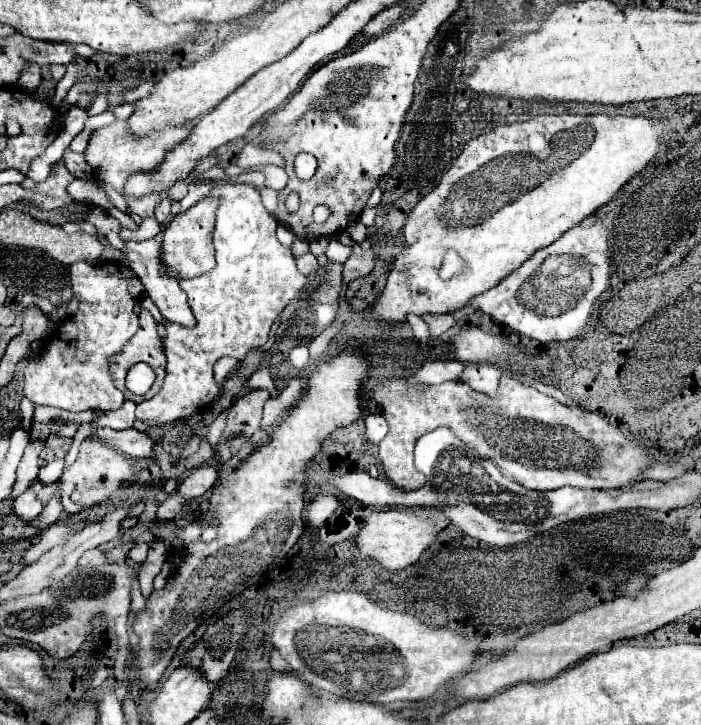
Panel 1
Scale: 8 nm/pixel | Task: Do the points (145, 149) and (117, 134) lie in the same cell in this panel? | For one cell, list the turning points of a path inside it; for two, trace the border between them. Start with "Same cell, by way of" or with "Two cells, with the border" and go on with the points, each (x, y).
Same cell, by way of (130, 142)

